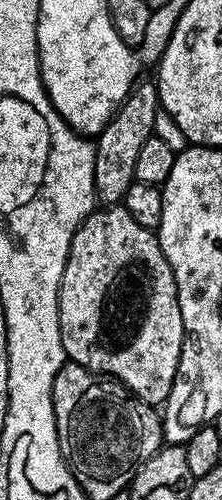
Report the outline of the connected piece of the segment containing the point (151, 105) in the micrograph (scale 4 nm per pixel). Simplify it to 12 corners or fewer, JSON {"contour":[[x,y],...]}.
{"contour":[[139,87],[95,139],[93,186],[105,205],[124,200],[139,149],[159,110]]}

